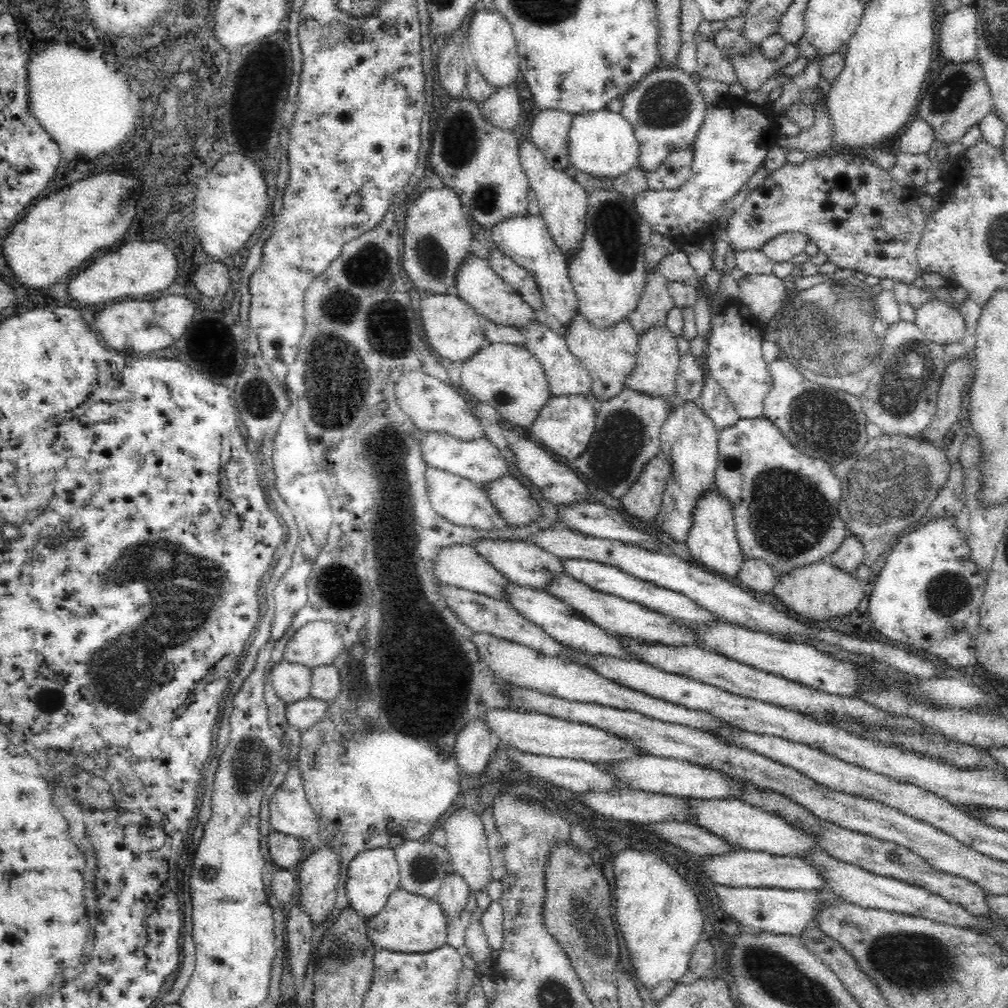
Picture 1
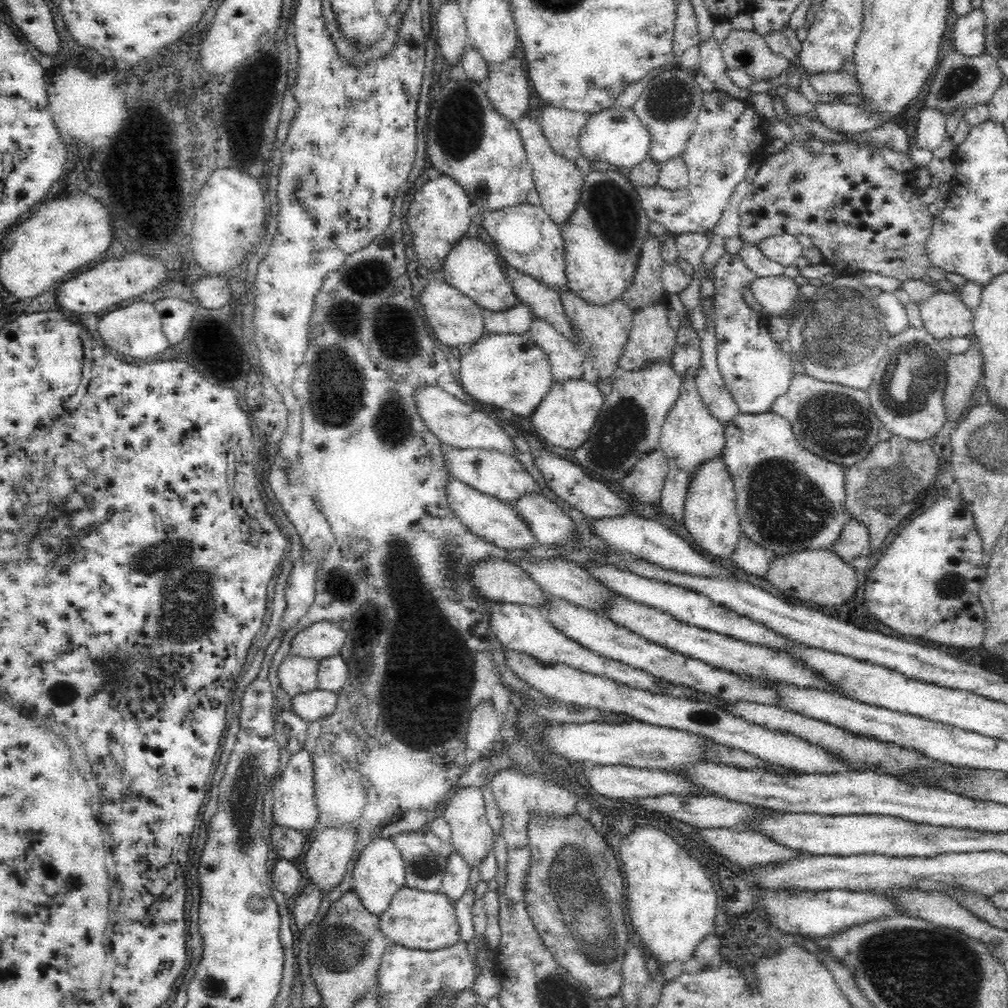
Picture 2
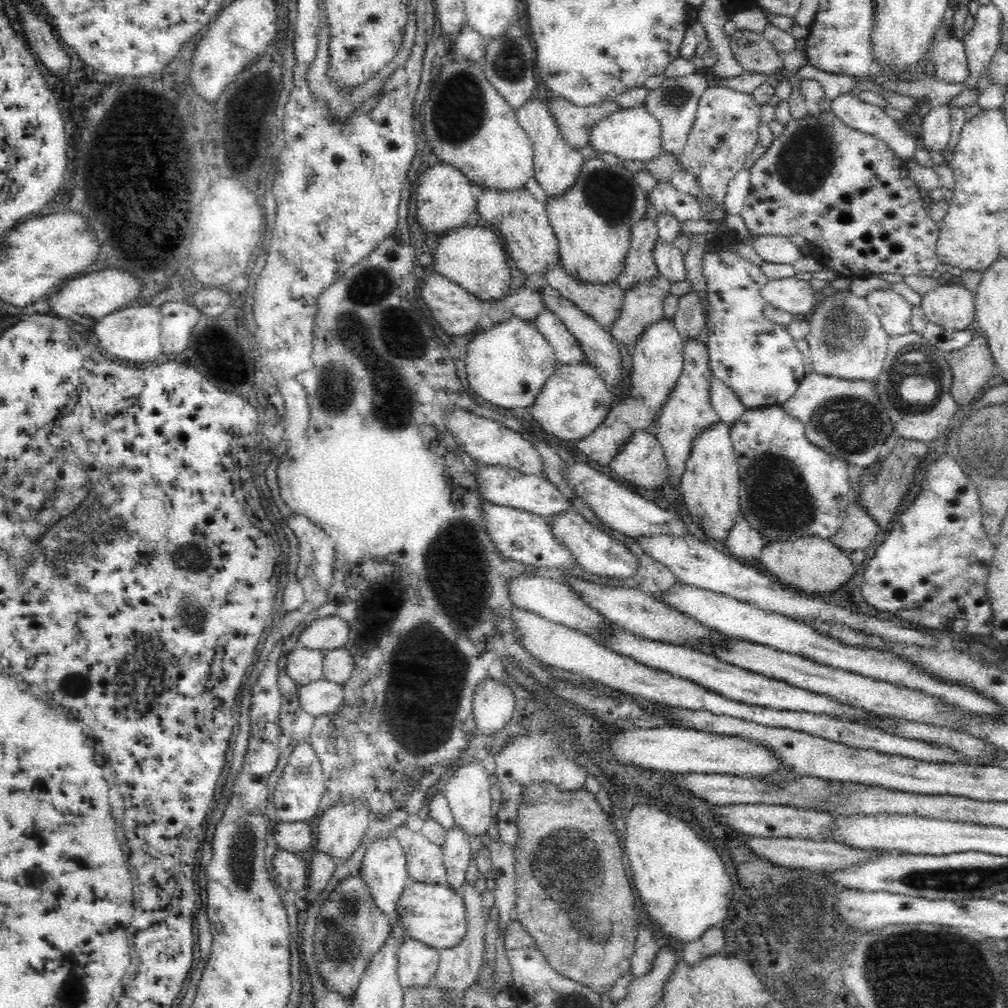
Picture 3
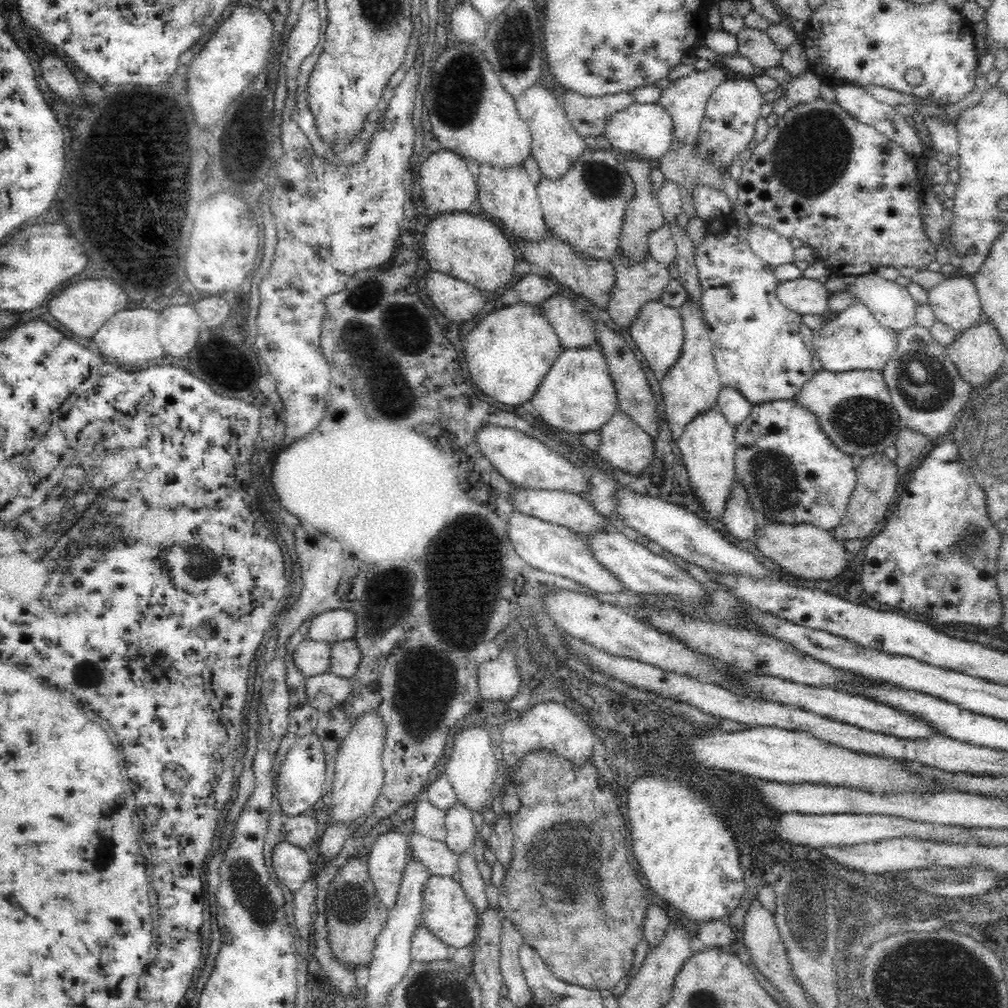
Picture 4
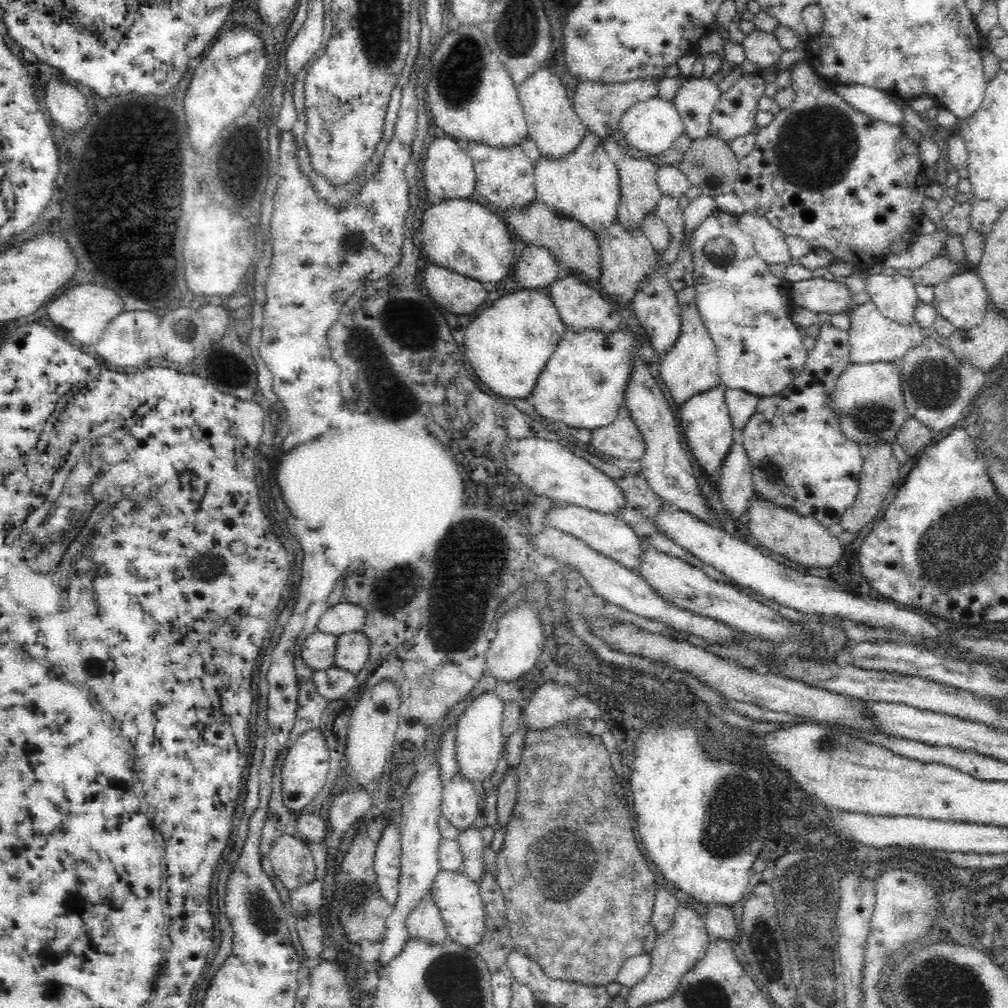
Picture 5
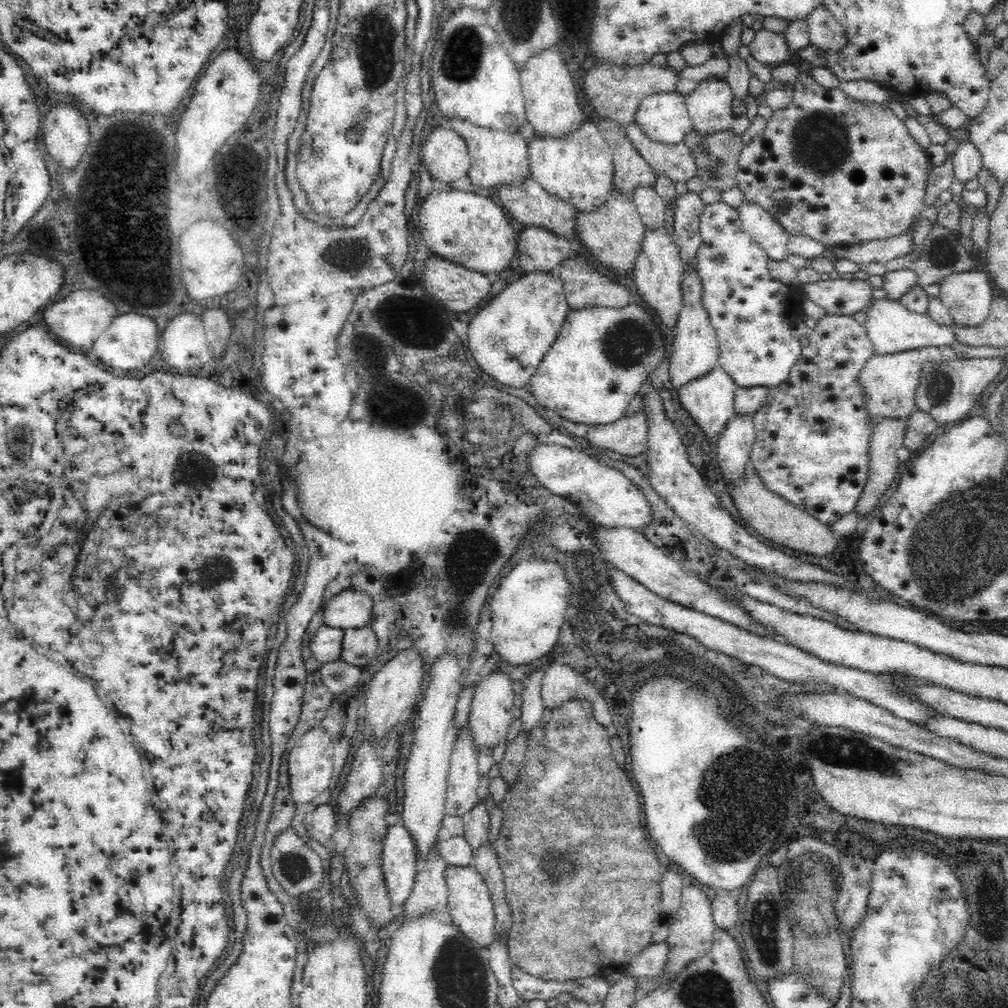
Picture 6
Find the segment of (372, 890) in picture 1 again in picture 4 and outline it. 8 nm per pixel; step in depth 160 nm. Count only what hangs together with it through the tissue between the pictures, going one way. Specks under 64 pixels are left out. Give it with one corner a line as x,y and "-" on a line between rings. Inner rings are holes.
396,831
381,833
368,851
368,873
376,887
376,895
384,907
392,909
397,904
411,852
407,835

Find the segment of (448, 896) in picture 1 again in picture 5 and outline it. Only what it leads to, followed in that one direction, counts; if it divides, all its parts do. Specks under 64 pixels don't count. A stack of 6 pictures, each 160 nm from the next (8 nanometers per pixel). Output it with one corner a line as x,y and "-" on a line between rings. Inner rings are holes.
459,772
442,788
440,812
460,833
478,818
478,793

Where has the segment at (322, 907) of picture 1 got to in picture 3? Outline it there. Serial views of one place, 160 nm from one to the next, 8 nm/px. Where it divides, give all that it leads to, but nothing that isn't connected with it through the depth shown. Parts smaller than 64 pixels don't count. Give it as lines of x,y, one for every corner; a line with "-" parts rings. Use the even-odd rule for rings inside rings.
363,802
332,806
320,818
315,850
328,855
337,866
347,864
368,825
368,809

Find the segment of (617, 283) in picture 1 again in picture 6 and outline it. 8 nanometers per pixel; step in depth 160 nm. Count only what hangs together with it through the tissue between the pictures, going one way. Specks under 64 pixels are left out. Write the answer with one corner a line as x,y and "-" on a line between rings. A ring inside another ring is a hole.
590,121
580,122
580,126
566,137
542,137
534,132
527,143
528,161
534,180
553,196
570,202
580,212
598,209
610,196
609,187
613,182
613,152
598,125

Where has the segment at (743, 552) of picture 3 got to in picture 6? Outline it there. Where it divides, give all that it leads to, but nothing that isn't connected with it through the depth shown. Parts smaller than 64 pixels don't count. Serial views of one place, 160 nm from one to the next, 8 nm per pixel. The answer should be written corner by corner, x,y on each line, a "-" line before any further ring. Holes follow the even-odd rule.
736,414
716,442
718,466
725,482
736,484
750,467
751,449
756,438
752,415

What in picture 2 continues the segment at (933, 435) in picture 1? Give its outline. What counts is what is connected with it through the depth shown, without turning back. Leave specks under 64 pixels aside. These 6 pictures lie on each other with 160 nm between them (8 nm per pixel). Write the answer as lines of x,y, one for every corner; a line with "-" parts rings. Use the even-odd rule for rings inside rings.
973,346
962,352
962,354
955,354
946,356
946,386
944,396
942,396
942,407
944,407
945,420
954,422
963,416
964,409
966,409
972,402
973,393
977,390
977,386
981,383
983,378
982,373
982,359
978,347

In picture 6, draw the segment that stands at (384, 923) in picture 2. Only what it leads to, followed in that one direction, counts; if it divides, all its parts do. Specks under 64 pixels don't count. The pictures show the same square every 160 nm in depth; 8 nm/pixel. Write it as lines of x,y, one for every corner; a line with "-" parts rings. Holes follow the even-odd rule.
450,865
444,874
448,886
448,907
453,926
479,947
487,947
496,939
496,916
488,886
472,866

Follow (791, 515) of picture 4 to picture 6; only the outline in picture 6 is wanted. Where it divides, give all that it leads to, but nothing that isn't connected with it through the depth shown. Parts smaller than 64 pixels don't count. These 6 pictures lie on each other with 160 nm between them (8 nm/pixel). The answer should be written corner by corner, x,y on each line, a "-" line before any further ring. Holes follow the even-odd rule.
826,314
817,320
816,326
812,330
805,331
810,341
804,348
801,348
800,356
797,358
790,370
786,381
770,389
768,398
764,405
753,415
753,426
755,427
756,438
751,449
749,458
750,465
758,473
764,486
773,493
779,494
786,501
801,508
817,518
821,524
828,525
845,515
851,514
857,505
858,499
866,486
869,471
869,450
870,440
872,440
872,424
866,416
866,395
862,393
862,387
858,382
860,371
864,368
868,359
874,355
873,345
870,344
868,333
865,332
865,325
858,323
852,315

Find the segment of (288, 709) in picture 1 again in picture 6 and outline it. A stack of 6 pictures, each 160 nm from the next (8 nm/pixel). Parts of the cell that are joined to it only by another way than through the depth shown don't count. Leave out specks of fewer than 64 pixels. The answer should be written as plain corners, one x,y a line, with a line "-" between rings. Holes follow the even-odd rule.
341,658
334,662
326,662
321,666
321,679
326,688
333,693
343,693
360,682
362,667
354,666

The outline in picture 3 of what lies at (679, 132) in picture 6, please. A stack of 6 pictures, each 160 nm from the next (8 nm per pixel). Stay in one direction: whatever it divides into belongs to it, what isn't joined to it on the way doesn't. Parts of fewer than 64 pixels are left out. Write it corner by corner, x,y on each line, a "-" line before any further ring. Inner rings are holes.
643,107
619,108
616,112
601,118
590,130
589,145
598,156
614,154
621,162
625,160
638,160
648,162
661,153
660,125
658,121

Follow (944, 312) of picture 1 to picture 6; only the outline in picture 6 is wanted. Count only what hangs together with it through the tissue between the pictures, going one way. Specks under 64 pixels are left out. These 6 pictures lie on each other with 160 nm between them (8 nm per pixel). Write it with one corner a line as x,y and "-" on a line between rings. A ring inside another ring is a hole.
986,272
954,273
939,283
939,297
956,325
976,326
988,318
993,294

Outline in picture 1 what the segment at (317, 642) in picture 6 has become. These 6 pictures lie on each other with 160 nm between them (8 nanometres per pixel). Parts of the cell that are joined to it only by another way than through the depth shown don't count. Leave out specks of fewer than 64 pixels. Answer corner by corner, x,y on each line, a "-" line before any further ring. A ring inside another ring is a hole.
282,658
270,665
267,678
276,696
286,705
310,697
311,668
307,666
290,664

